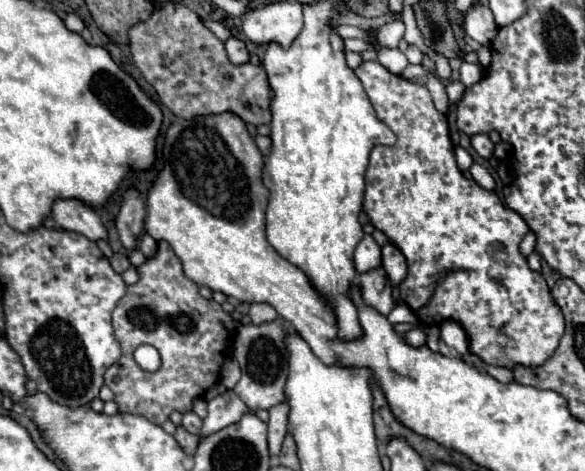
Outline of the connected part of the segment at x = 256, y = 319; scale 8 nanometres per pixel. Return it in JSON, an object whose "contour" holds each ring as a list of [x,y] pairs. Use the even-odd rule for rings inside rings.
{"contour":[[[252,304],[250,306],[250,318],[252,318],[252,324],[262,324],[262,322],[272,322],[278,318],[276,310],[270,306],[270,304]]]}

